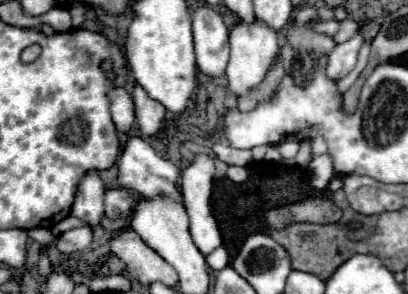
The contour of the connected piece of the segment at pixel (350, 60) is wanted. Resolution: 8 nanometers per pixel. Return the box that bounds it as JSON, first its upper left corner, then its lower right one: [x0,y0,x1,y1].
[328,31,362,79]

